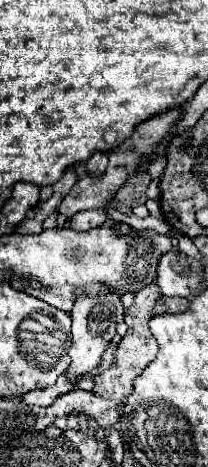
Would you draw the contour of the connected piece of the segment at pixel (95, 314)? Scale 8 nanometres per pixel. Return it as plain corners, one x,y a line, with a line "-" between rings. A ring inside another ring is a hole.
103,289
95,297
77,295
75,297
75,307
71,311
71,319
73,319
73,325
71,325
71,349
69,349
71,365
67,369
67,379
73,383
73,387
77,387
77,383
87,373
91,373
93,369
99,367
107,345
115,337
117,323
123,321
123,303
121,303
119,295
111,293
109,289

